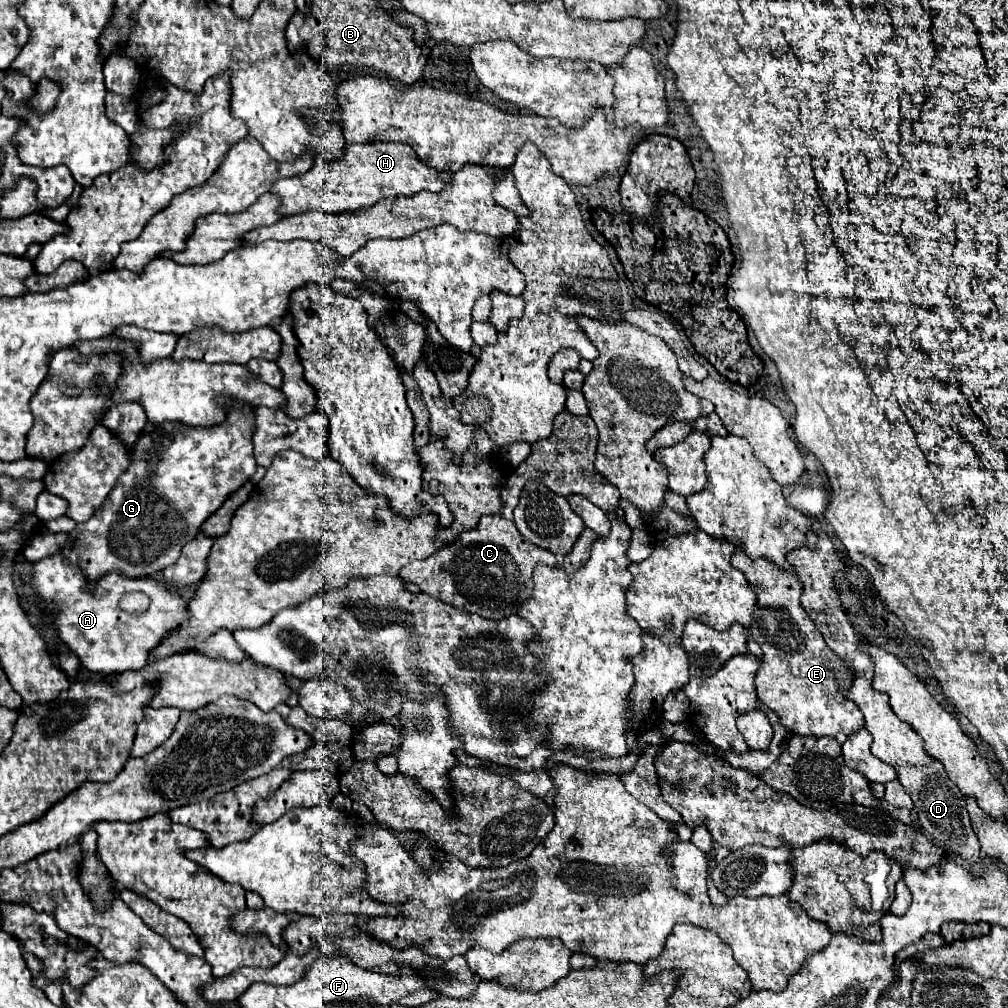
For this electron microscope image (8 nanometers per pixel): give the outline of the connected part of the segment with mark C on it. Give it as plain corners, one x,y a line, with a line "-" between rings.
484,515
476,529
460,533
456,541
440,549
436,555
402,567
400,577
406,583
416,583
430,597
456,609
488,619
500,619
510,615
512,607
532,595
532,569
538,561
554,565
556,557
548,549
540,549
538,545
522,539
514,521
504,515

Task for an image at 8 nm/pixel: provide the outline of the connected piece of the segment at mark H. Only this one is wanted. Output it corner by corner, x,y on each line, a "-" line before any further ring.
352,143
344,147
344,155
336,161
320,159
308,173
278,179
270,193
280,197
278,213
288,217
304,209
320,209
326,213
346,213
370,207
380,199
396,199
398,195
416,195
420,191
440,191
444,185
436,181
436,169
424,165
414,149
404,143

